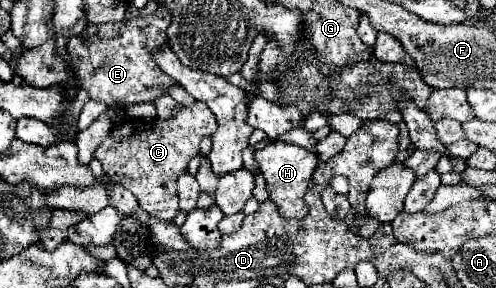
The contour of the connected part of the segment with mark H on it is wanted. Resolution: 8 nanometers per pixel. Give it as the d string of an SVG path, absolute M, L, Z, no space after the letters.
M272 142L266 148L258 150L254 154L260 172L266 178L266 188L270 194L270 200L278 206L280 216L286 218L302 218L306 216L308 208L304 204L304 194L310 186L310 178L314 168L318 166L318 156L316 152L310 152L306 148L300 148L296 144L288 144L288 142Z

